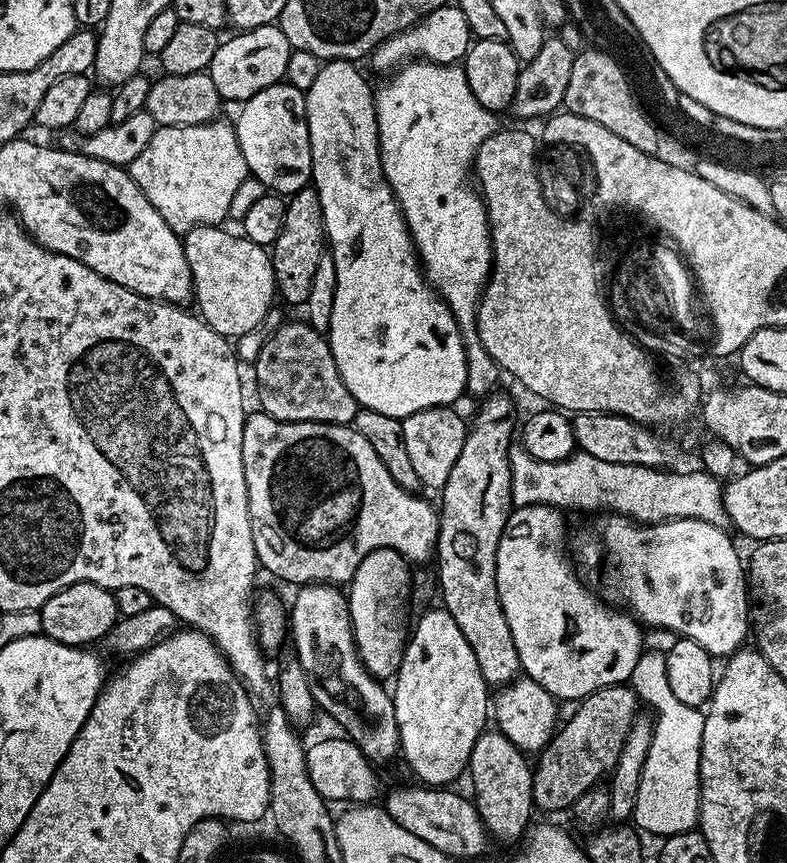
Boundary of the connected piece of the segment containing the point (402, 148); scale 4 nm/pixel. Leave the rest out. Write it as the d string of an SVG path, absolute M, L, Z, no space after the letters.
M401 67L393 73L396 84L386 80L380 88L384 96L375 96L376 121L379 130L380 157L383 173L388 185L399 202L407 222L417 255L425 270L425 279L448 304L448 308L459 324L467 354L467 386L465 391L472 394L489 395L494 389L494 380L500 369L480 342L476 330L476 312L480 295L492 271L492 237L488 224L488 208L484 197L473 184L472 173L475 159L482 142L495 133L498 124L497 115L482 106L470 89L467 80L456 80L456 84L412 84L408 88L408 71Z

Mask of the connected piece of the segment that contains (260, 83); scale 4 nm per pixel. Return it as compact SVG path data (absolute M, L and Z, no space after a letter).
M263 24L257 28L245 28L237 31L236 36L221 39L218 50L214 50L214 58L210 62L207 73L214 80L221 101L236 100L243 102L254 98L258 90L266 90L266 86L274 86L285 79L288 63L294 57L294 50L276 24Z

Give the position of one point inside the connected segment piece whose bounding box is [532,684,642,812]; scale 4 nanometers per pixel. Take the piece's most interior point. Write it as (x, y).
(587, 747)

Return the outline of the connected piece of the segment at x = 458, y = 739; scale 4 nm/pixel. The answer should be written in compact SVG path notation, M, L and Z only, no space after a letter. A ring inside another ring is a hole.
M460 642L456 644L420 644L417 648L413 646L405 647L404 657L400 663L400 671L394 677L394 710L396 711L396 721L398 722L398 730L400 731L400 752L402 760L412 767L412 772L417 781L425 786L452 786L455 780L465 775L468 763L470 762L470 754L474 750L474 742L480 735L486 731L487 722L490 720L490 686L482 678L482 670L478 670L478 658L474 658L474 654L469 650L467 644Z

